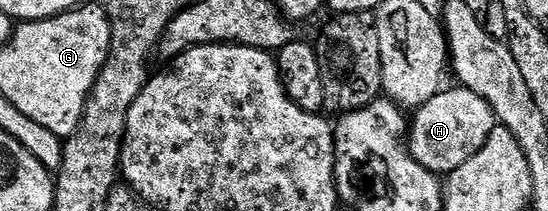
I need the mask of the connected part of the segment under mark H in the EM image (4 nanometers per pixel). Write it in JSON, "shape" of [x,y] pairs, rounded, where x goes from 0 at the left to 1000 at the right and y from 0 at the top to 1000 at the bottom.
{"shape":[[[845,417],[830,422],[805,422],[801,445],[763,507],[754,536],[759,545],[750,545],[748,611],[741,640],[745,716],[755,758],[797,834],[816,834],[843,796],[843,777],[850,777],[850,758],[858,758],[858,739],[887,682],[894,626],[909,592],[905,540],[894,493],[880,474],[880,455]]]}

